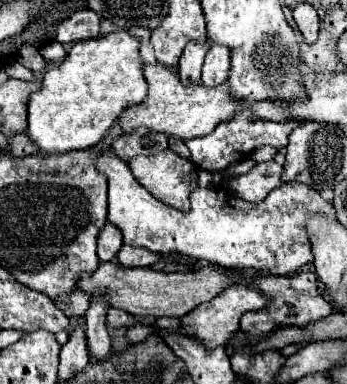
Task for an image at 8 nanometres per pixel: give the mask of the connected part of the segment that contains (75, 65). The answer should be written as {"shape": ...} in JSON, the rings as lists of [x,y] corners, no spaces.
{"shape":[[[128,32],[76,42],[64,62],[44,74],[42,88],[30,96],[28,138],[42,156],[96,146],[126,106],[146,98],[146,88],[138,40]]]}

